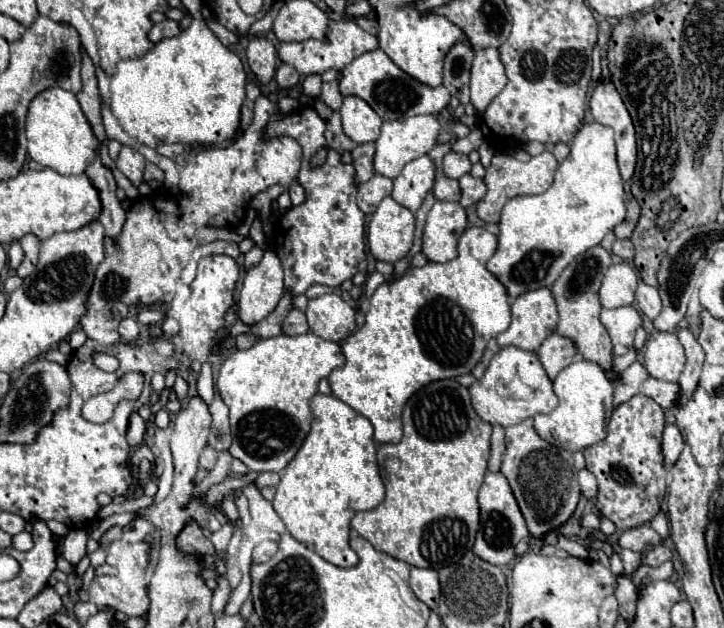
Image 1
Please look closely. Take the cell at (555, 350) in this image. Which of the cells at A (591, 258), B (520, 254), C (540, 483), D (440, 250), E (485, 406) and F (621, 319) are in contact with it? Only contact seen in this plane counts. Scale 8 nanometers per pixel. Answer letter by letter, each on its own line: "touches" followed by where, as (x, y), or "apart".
A: touches (569, 338)
B: apart
C: apart
D: apart
E: touches (542, 366)
F: apart

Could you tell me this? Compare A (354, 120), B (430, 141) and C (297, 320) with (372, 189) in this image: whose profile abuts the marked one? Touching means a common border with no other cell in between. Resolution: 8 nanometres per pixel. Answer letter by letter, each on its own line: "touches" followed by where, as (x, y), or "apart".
A: apart
B: touches (385, 175)
C: apart

